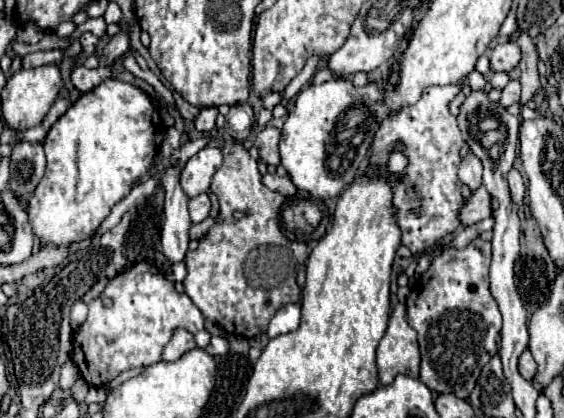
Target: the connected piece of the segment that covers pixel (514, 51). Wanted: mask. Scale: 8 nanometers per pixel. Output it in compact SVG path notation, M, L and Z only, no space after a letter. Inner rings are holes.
M503 42L493 48L491 68L495 72L509 72L519 64L519 60L521 60L519 44L517 42Z

